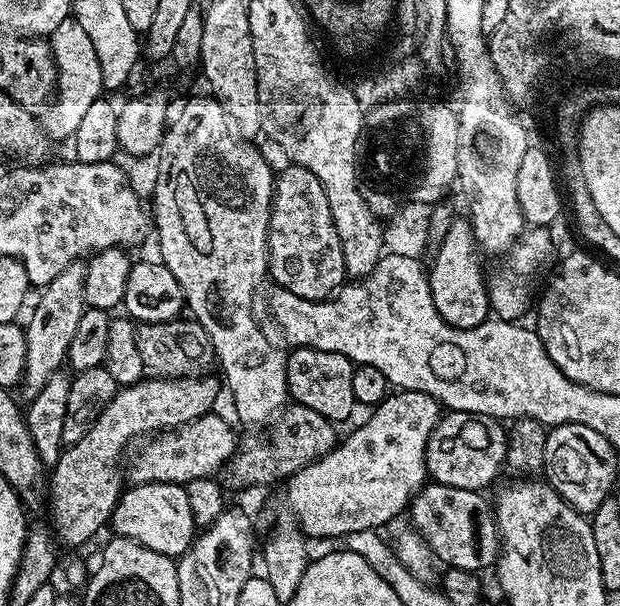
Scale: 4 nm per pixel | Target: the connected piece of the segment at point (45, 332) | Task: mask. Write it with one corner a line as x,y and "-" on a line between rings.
84,261
73,262
40,291
41,299
29,318
29,326
24,327
27,360
23,387
25,386
26,399
32,400
36,397
47,384
47,380
51,380
51,376
66,365
71,340
75,340
79,320
83,320
87,309
85,277
88,271
89,267

